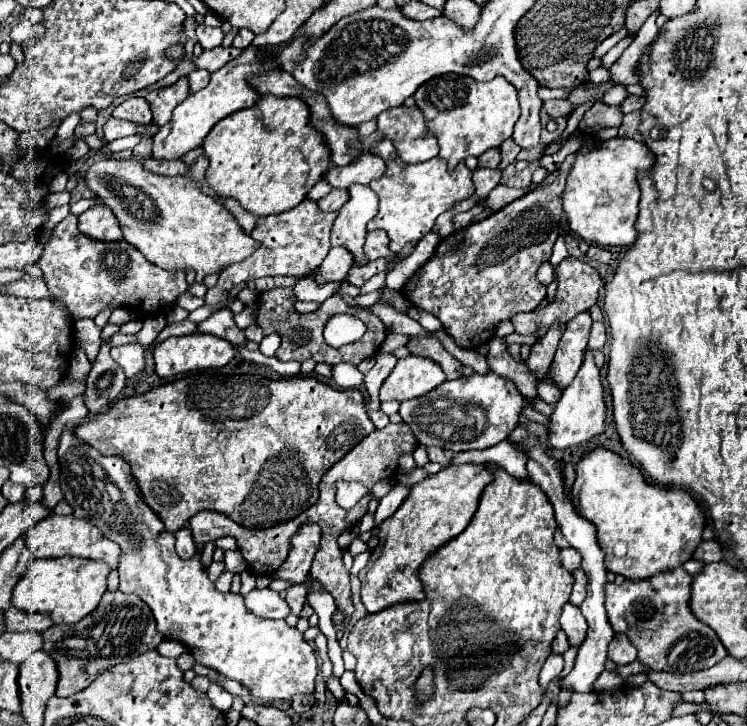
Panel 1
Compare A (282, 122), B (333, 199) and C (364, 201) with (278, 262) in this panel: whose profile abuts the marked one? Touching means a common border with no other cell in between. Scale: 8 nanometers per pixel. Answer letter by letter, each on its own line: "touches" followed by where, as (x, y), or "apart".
A: touches (282, 212)
B: touches (323, 210)
C: touches (331, 229)

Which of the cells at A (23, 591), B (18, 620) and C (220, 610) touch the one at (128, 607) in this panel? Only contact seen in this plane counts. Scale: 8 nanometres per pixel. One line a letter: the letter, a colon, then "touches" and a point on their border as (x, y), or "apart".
A: touches (85, 616)
B: touches (47, 628)
C: touches (148, 606)

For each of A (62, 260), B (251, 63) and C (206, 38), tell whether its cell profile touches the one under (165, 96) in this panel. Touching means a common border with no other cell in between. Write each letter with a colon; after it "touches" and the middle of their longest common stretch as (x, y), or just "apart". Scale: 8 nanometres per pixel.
A: apart
B: touches (174, 109)
C: apart

